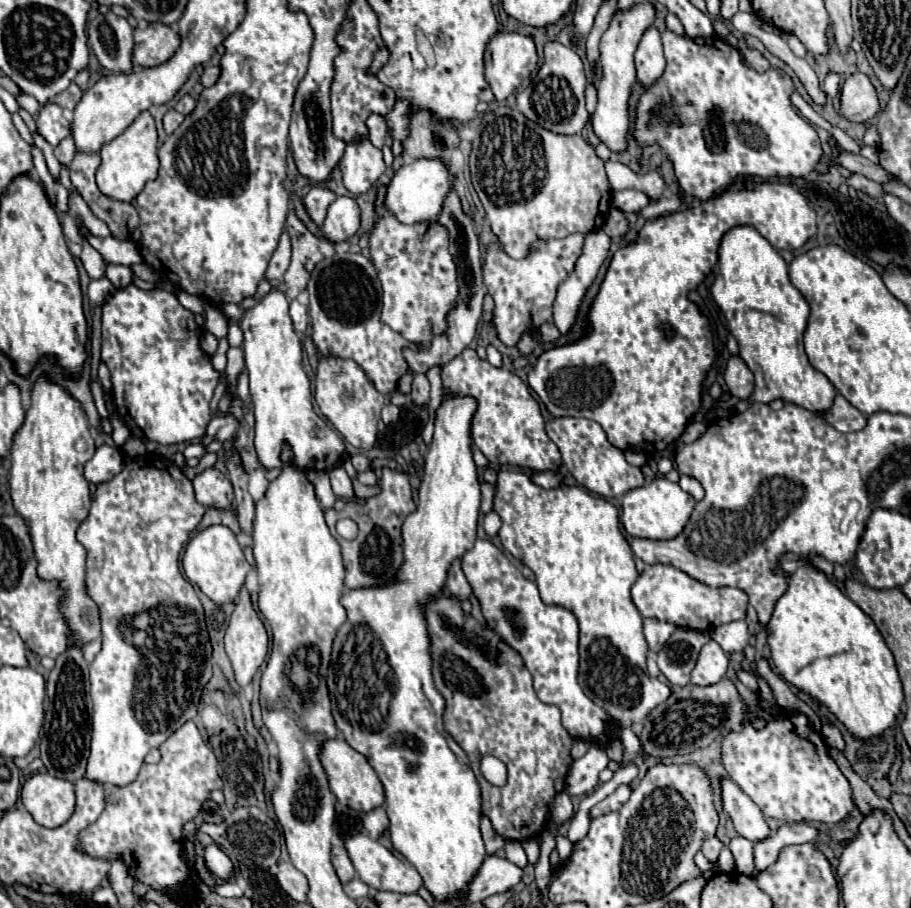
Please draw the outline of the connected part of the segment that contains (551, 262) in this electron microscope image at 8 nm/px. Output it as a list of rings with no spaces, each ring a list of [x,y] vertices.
[[[569,234],[561,240],[547,240],[533,248],[525,260],[509,258],[501,246],[491,244],[485,256],[485,286],[495,300],[493,328],[503,344],[515,346],[523,332],[533,332],[543,322],[551,322],[551,306],[557,286],[573,270],[583,246],[581,234]]]

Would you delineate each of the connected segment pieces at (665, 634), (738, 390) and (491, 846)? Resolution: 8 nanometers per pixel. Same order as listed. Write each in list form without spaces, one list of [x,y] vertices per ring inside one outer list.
[[[645,620],[643,622],[643,630],[645,630],[645,640],[647,640],[647,646],[653,654],[657,654],[663,644],[667,642],[667,638],[673,634],[675,626],[669,624],[669,622],[659,622],[659,620]]]
[[[731,356],[729,358],[727,370],[725,370],[725,382],[727,382],[729,392],[735,398],[741,398],[741,400],[751,398],[753,388],[755,388],[753,374],[751,374],[751,370],[747,368],[747,364],[739,356]]]
[[[487,816],[481,818],[481,834],[483,834],[483,840],[485,840],[485,848],[487,848],[487,854],[495,854],[499,848],[505,846],[505,838],[499,836],[491,824],[491,820]]]

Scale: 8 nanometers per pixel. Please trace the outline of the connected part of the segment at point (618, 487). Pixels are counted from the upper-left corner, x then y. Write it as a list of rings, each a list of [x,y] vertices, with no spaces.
[[[551,418],[547,424],[547,434],[557,444],[567,470],[587,490],[611,500],[645,484],[641,470],[631,466],[625,460],[625,454],[605,440],[605,432],[597,422],[581,418]]]

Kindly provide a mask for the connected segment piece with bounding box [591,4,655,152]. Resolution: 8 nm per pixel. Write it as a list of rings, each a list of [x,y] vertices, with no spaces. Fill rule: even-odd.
[[[637,4],[629,12],[615,14],[611,18],[607,32],[601,36],[601,42],[599,42],[599,64],[601,64],[601,80],[597,84],[599,102],[597,102],[597,110],[591,118],[591,124],[593,124],[597,138],[611,152],[627,150],[627,138],[629,138],[629,128],[631,128],[629,96],[633,92],[633,86],[637,84],[633,56],[635,56],[635,50],[637,50],[639,40],[643,38],[645,30],[653,24],[653,16],[655,16],[655,10],[651,4]]]

